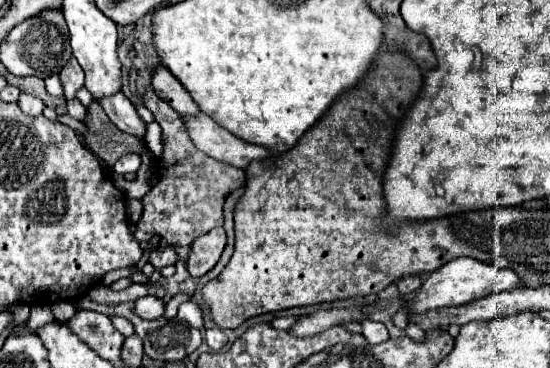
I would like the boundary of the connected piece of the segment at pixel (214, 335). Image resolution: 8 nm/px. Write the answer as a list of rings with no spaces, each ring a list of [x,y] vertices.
[[[213,327],[213,329],[207,329],[205,333],[205,341],[207,345],[213,349],[213,351],[223,351],[227,347],[227,335],[221,327]]]

